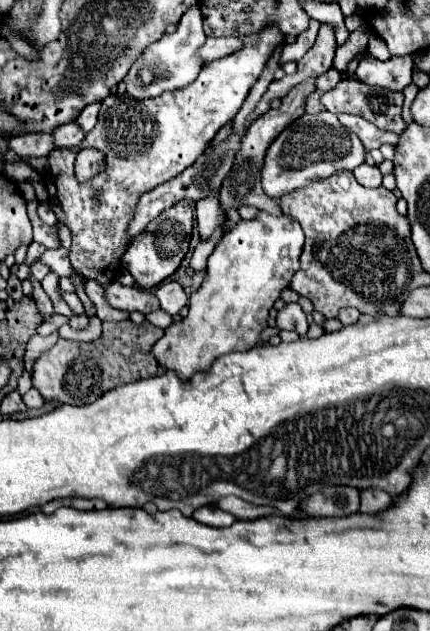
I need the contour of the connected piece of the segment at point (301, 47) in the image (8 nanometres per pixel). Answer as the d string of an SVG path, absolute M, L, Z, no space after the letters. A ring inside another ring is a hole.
M311 19L309 29L307 29L305 33L301 33L293 45L285 45L285 47L283 47L283 51L281 51L281 67L283 67L285 63L289 63L289 61L299 61L299 59L313 47L313 43L315 43L315 39L317 39L319 27L321 27L321 23L315 21L315 19Z

